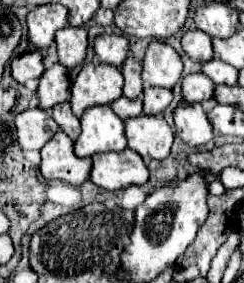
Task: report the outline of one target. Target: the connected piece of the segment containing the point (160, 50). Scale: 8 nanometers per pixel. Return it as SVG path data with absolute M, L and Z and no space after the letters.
M155 40L149 44L147 54L143 58L143 82L147 86L161 86L173 90L173 86L181 80L183 62L181 56L169 44Z

